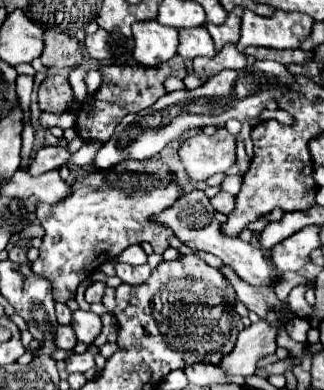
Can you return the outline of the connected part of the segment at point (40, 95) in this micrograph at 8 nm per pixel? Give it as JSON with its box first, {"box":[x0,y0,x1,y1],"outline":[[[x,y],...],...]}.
{"box":[37,75,73,113],"outline":[[[49,75],[39,91],[37,91],[37,103],[39,103],[39,109],[41,111],[47,111],[47,113],[65,113],[65,111],[71,111],[69,107],[73,105],[73,87],[71,83],[61,77],[61,75]]]}

